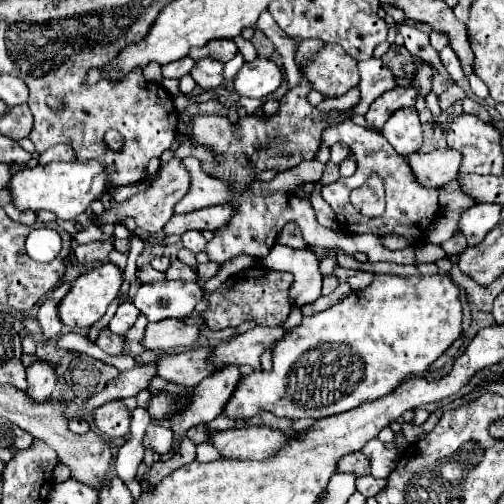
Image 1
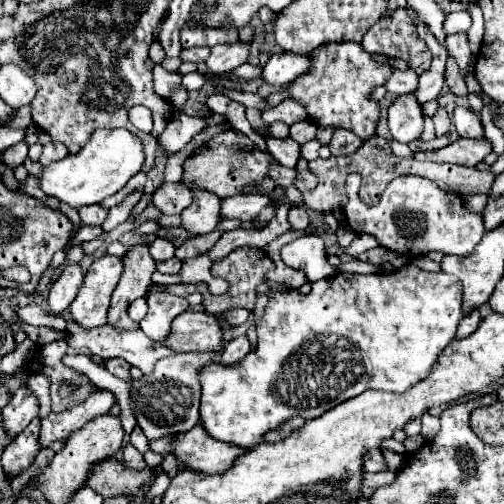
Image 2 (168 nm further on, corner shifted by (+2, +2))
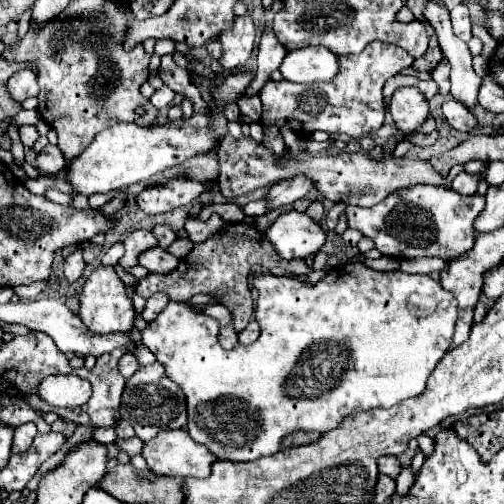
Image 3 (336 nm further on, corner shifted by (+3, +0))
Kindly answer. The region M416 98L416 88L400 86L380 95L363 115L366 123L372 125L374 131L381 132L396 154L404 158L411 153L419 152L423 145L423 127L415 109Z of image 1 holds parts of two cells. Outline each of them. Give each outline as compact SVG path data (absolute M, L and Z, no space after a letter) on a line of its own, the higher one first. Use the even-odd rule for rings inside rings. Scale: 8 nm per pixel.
M400 86L391 89L374 100L363 117L368 125L374 127L374 131L381 132L395 111L405 107L415 107L416 98L416 88Z
M415 107L395 111L384 124L381 134L396 154L404 158L419 152L423 145L423 127Z

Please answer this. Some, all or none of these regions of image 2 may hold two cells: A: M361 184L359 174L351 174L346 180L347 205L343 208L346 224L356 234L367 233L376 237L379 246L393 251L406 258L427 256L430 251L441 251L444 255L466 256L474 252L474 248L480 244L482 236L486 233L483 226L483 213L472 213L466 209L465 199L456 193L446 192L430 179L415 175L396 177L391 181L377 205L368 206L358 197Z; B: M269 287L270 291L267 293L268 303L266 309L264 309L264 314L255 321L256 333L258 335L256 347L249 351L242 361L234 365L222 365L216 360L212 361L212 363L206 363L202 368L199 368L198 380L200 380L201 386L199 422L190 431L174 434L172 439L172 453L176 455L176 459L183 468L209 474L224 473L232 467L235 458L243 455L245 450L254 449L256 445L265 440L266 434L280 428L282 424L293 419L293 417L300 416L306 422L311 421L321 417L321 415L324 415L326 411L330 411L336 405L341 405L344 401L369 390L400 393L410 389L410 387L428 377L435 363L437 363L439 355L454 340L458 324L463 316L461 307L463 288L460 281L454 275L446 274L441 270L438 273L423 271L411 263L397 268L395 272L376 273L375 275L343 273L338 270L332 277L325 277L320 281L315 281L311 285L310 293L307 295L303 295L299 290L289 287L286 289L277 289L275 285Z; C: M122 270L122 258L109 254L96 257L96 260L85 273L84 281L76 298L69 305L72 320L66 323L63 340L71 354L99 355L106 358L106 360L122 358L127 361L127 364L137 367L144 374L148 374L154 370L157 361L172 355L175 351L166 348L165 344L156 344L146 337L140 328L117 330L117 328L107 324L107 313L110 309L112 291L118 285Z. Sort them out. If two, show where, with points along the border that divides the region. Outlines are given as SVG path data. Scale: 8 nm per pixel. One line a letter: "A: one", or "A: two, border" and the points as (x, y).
A: one
B: two, border (200, 422), (201, 426), (215, 439), (235, 446), (241, 446), (245, 449)
C: two, border (72, 320), (75, 320), (84, 328), (107, 324)

